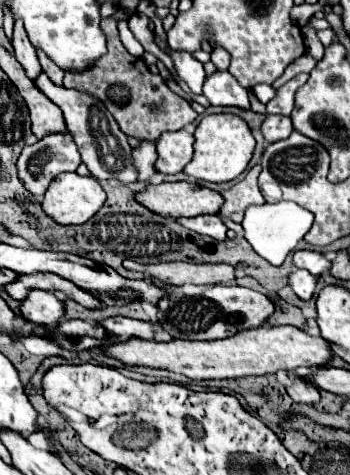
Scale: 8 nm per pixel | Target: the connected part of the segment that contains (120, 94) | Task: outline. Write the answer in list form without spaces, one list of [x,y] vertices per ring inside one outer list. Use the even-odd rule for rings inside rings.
[[[114,17],[102,19],[100,27],[108,39],[108,53],[96,59],[96,63],[92,63],[88,71],[78,71],[78,73],[68,71],[64,75],[64,87],[82,89],[102,99],[106,109],[118,121],[120,129],[136,139],[158,139],[164,131],[178,131],[190,125],[198,117],[198,113],[190,107],[186,99],[170,91],[160,75],[150,73],[140,57],[132,57],[126,51],[126,47],[118,37],[116,25],[118,21]],[[152,103],[160,103],[160,111],[152,111]]]

